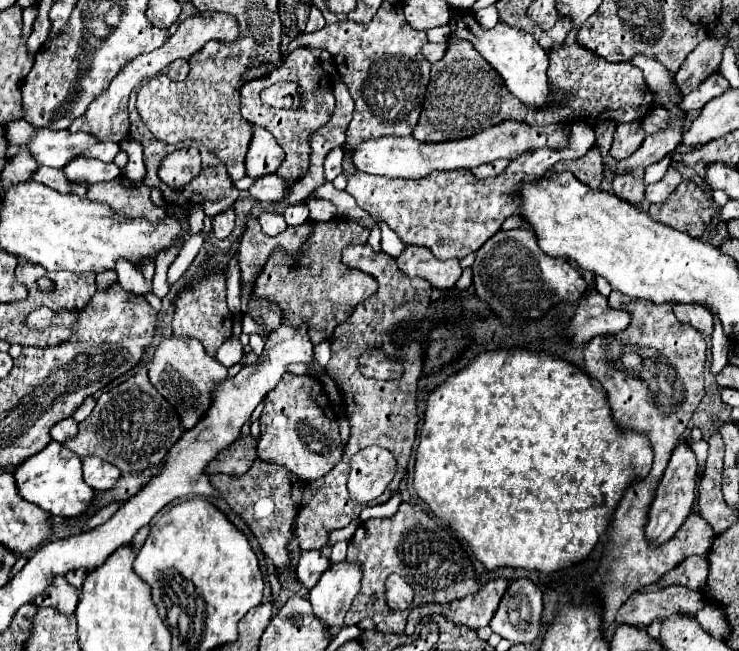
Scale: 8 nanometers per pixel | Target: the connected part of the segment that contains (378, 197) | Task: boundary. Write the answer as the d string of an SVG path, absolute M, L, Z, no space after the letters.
M571 124L567 146L563 148L539 148L525 152L509 168L495 178L477 180L471 170L443 170L431 172L429 176L417 180L403 178L383 178L363 172L349 176L345 188L357 204L375 220L385 222L407 246L425 246L439 260L465 258L471 252L477 252L495 232L501 230L501 224L519 210L519 192L525 182L537 182L547 168L559 160L581 158L587 148L595 144L595 132L589 124Z

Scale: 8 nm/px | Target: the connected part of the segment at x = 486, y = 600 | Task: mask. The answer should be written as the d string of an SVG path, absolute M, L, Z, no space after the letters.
M497 578L497 580L487 582L477 594L465 596L463 600L455 600L451 604L445 604L439 608L435 604L427 604L425 606L427 616L439 612L445 618L449 618L453 624L463 624L471 630L477 630L491 622L503 594L507 592L507 584L509 584L509 580Z

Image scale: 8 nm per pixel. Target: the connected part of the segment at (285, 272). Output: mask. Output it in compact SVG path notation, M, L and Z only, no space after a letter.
M333 218L329 222L317 222L307 244L301 246L297 254L297 264L293 266L293 258L275 248L263 266L263 272L253 282L253 292L257 298L275 302L281 310L281 324L287 326L307 326L307 334L313 344L331 338L335 326L345 322L357 304L367 300L371 294L377 292L377 284L373 276L365 272L353 270L343 266L341 250L347 244L365 244L369 238L369 228L349 222L343 218Z

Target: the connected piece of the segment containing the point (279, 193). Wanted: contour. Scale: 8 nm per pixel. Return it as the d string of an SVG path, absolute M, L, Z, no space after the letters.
M271 174L255 180L255 184L249 188L249 194L259 202L279 202L287 198L289 190L291 190L289 182L285 182L277 174Z

